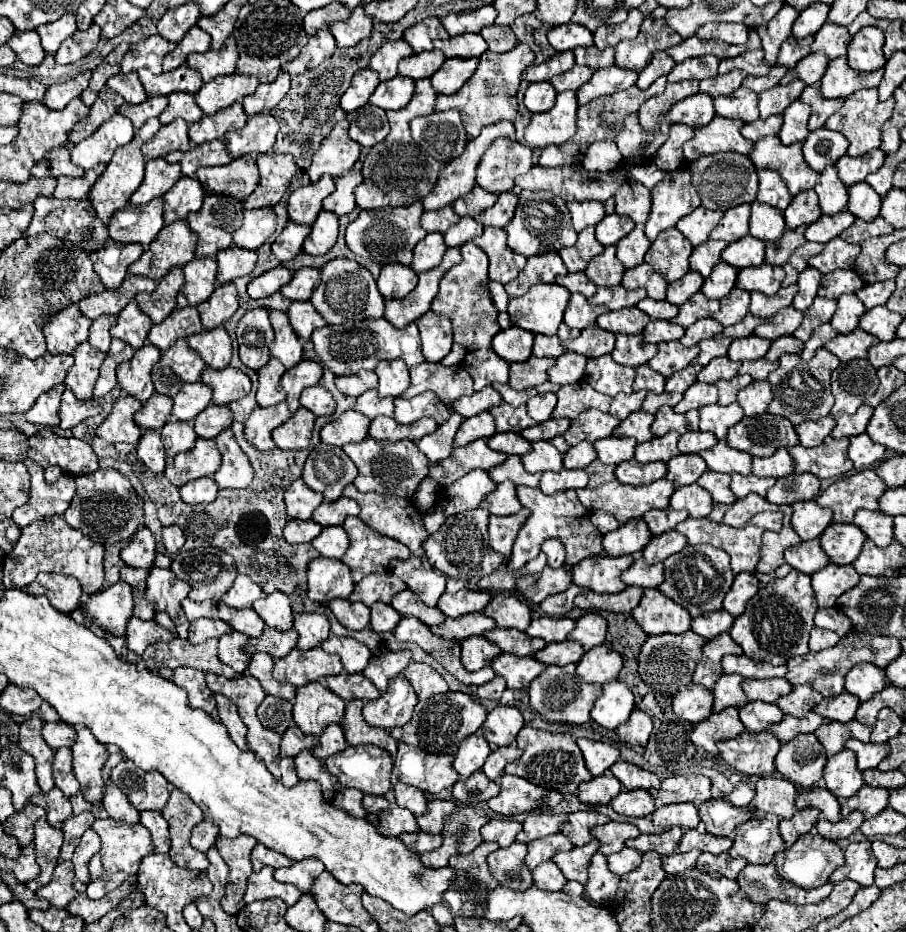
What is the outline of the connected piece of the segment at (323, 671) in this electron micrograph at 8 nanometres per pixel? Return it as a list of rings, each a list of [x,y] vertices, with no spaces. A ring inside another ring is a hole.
[[[312,647],[312,649],[294,649],[290,655],[282,657],[276,661],[274,665],[274,679],[280,681],[280,683],[292,683],[294,687],[302,687],[306,683],[312,683],[312,681],[322,681],[330,675],[340,675],[342,673],[342,663],[340,663],[340,657],[338,655],[328,655],[322,647]]]

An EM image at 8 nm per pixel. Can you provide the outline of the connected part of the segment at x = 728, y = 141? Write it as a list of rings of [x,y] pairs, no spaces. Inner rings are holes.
[[[716,115],[706,127],[696,129],[690,141],[686,141],[684,145],[686,161],[692,161],[708,153],[718,153],[718,151],[736,151],[742,155],[750,153],[754,143],[740,135],[742,125],[744,121],[726,119],[726,117]]]

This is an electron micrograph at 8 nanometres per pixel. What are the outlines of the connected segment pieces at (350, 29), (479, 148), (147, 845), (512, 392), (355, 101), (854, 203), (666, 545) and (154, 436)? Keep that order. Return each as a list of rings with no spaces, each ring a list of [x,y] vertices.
[[[358,5],[348,21],[342,23],[330,23],[330,33],[334,35],[338,47],[354,47],[358,45],[362,39],[370,37],[372,33],[372,17],[366,15],[364,7]]]
[[[498,121],[498,125],[482,127],[482,133],[476,139],[470,139],[464,153],[450,161],[446,169],[440,173],[436,187],[430,195],[422,199],[426,211],[434,211],[446,205],[452,205],[458,197],[470,193],[476,181],[476,167],[482,153],[490,147],[490,141],[496,137],[514,137],[514,123],[512,121]]]
[[[96,819],[94,825],[92,825],[92,829],[102,839],[100,855],[102,855],[102,863],[104,863],[104,869],[106,869],[106,875],[102,879],[94,881],[94,883],[98,883],[98,885],[94,885],[94,895],[104,895],[104,893],[116,889],[118,885],[122,885],[122,881],[126,877],[136,875],[142,857],[152,855],[154,853],[154,845],[150,841],[148,829],[142,823],[138,823],[138,825],[126,825],[126,823],[118,823],[114,819]]]
[[[492,385],[500,395],[502,395],[502,399],[508,403],[508,405],[512,405],[512,407],[520,407],[520,405],[524,405],[530,397],[534,397],[536,395],[536,389],[528,389],[528,391],[516,391],[516,389],[512,389],[510,385]]]
[[[360,69],[354,77],[352,77],[352,85],[348,87],[348,91],[342,95],[340,99],[340,107],[350,113],[358,107],[364,107],[370,99],[370,95],[374,93],[374,89],[378,87],[380,79],[378,73],[374,73],[372,69]]]
[[[856,183],[848,191],[850,191],[848,211],[862,221],[874,221],[882,205],[882,199],[878,197],[878,193],[874,193],[874,189],[870,189],[868,183]]]
[[[668,531],[668,533],[662,533],[662,535],[650,539],[650,543],[642,549],[642,559],[646,563],[660,563],[666,557],[684,549],[686,545],[688,545],[688,541],[684,535],[680,535],[678,531]]]
[[[144,431],[138,443],[138,457],[144,461],[144,465],[154,473],[164,473],[166,467],[166,453],[162,447],[160,431]]]

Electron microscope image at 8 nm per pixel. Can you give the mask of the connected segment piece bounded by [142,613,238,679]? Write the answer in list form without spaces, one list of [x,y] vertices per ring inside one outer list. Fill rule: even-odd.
[[[156,613],[154,617],[162,627],[174,631],[174,639],[168,641],[168,645],[164,649],[148,649],[144,651],[142,659],[146,661],[146,667],[152,673],[158,673],[158,669],[162,667],[192,667],[198,671],[212,671],[218,675],[224,675],[228,679],[238,677],[238,673],[234,673],[234,669],[226,671],[226,665],[222,665],[222,661],[218,661],[218,639],[210,639],[202,645],[192,645],[188,639],[180,639],[174,623],[170,621],[170,617],[166,613]]]

